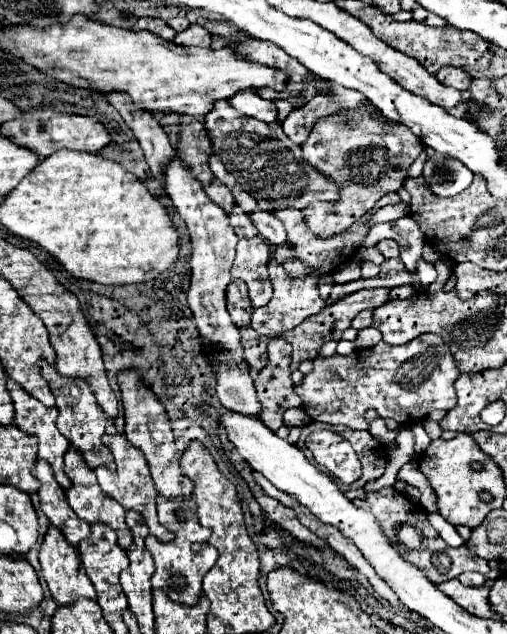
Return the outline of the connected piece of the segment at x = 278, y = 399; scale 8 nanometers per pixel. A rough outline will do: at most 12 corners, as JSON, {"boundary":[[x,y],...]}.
{"boundary":[[268,342],[268,364],[256,376],[260,420],[282,426],[288,408],[300,408],[290,380],[292,346]]}

